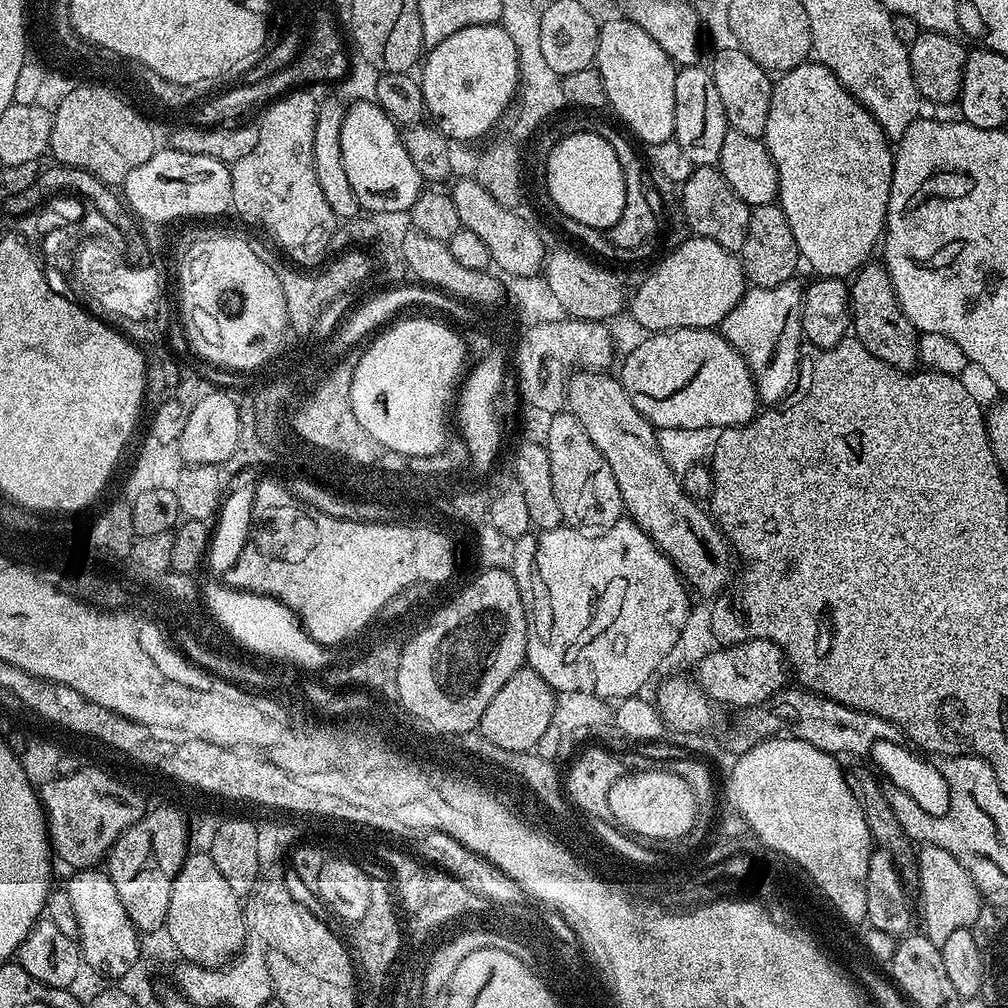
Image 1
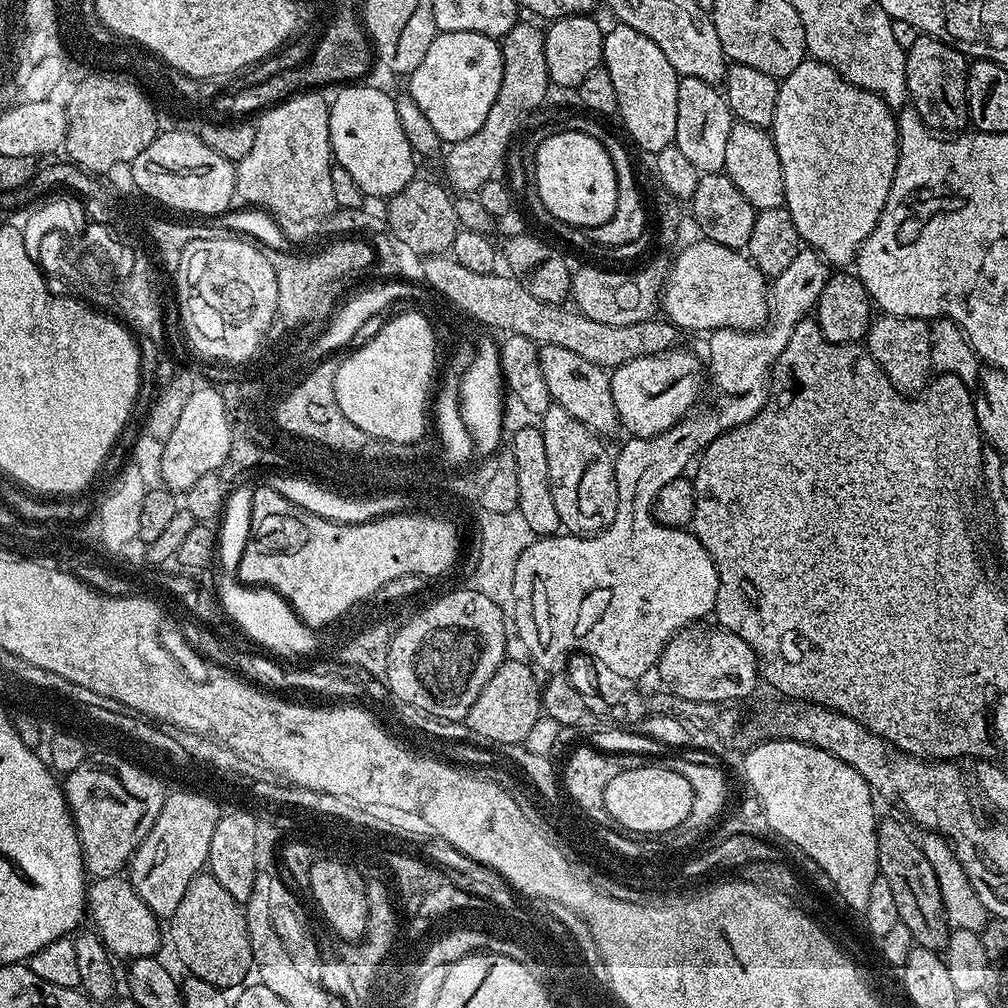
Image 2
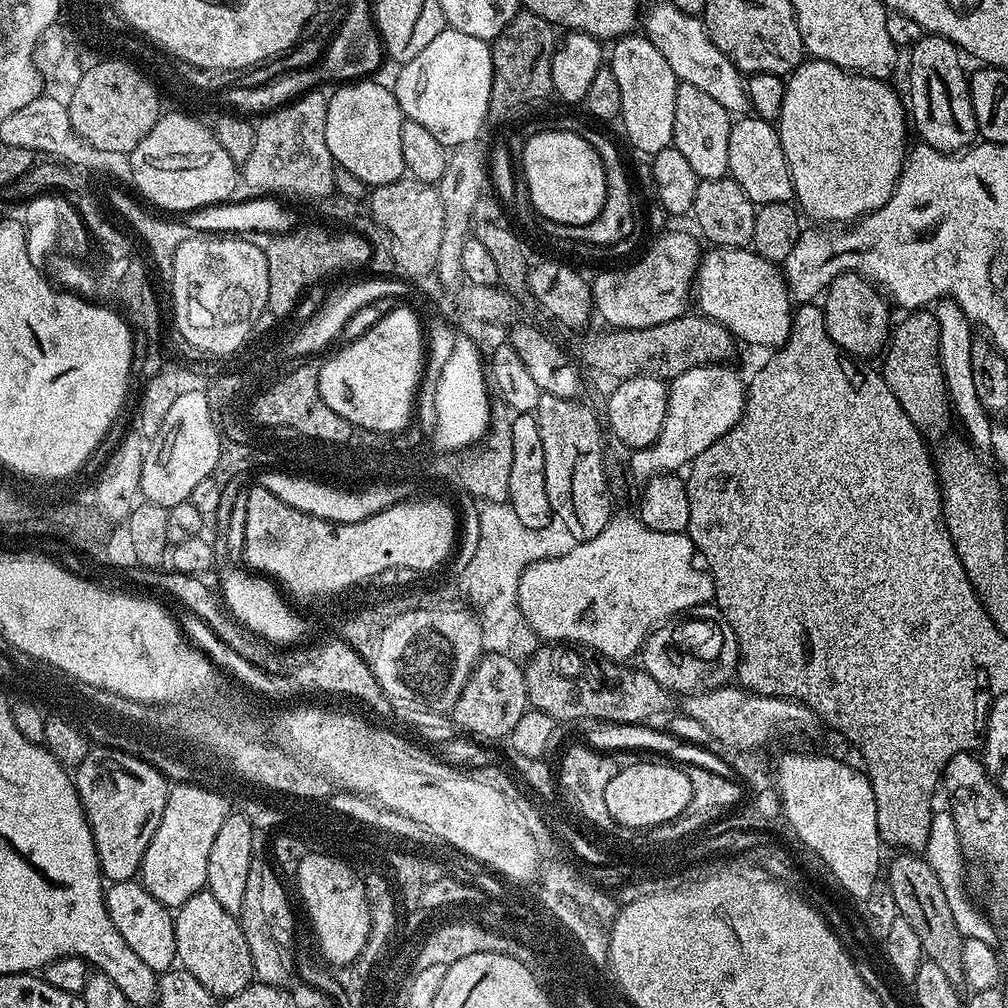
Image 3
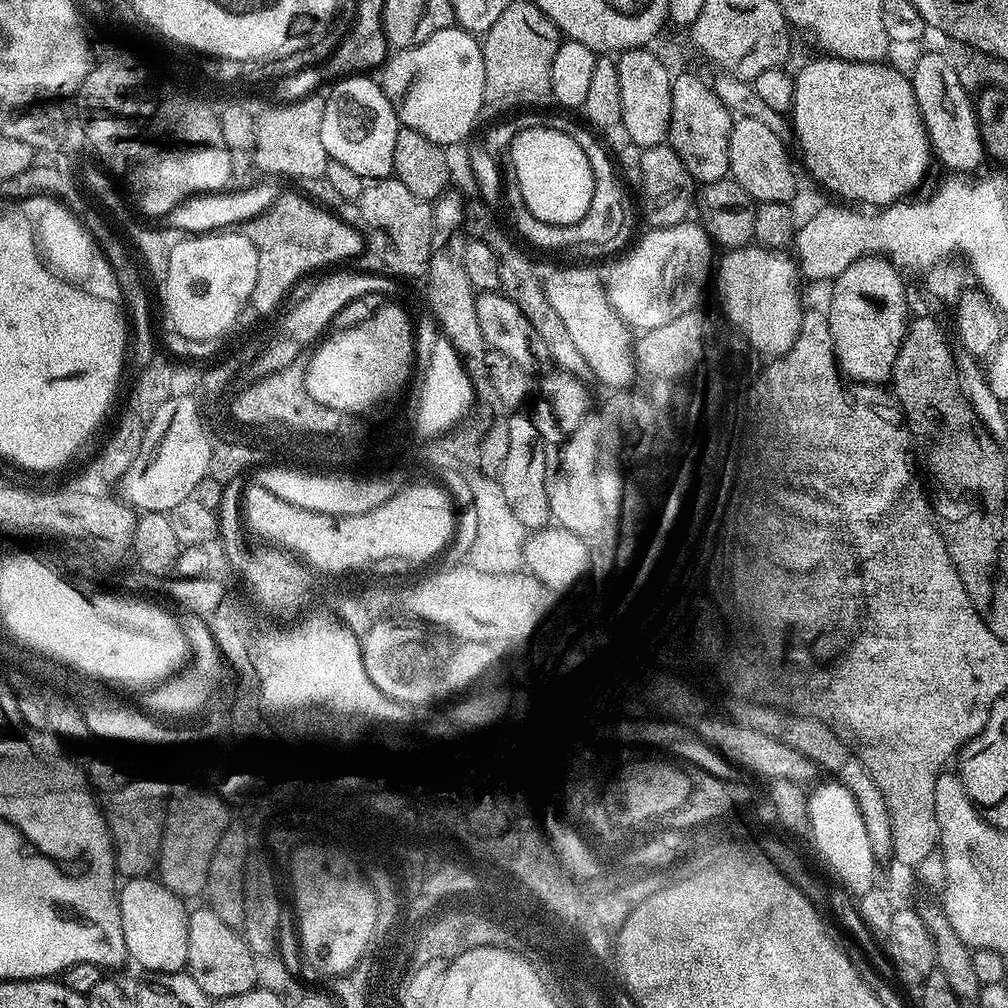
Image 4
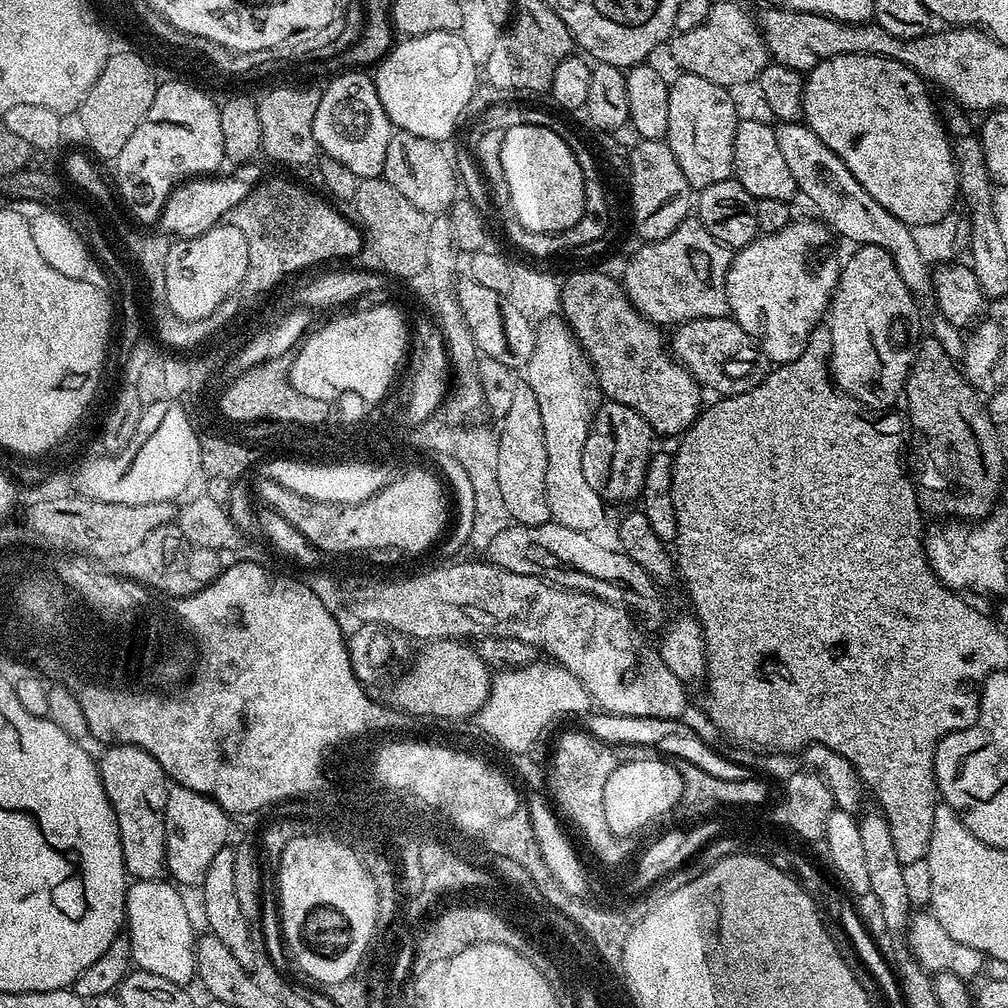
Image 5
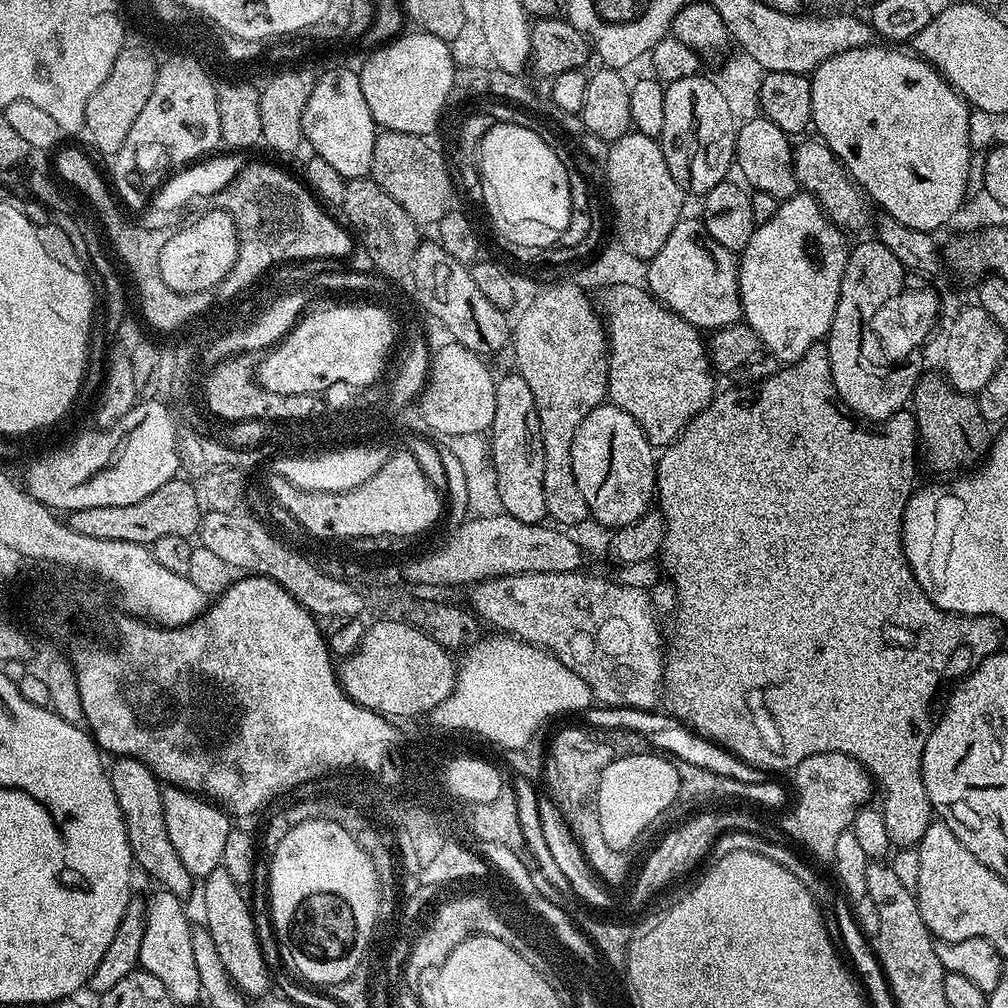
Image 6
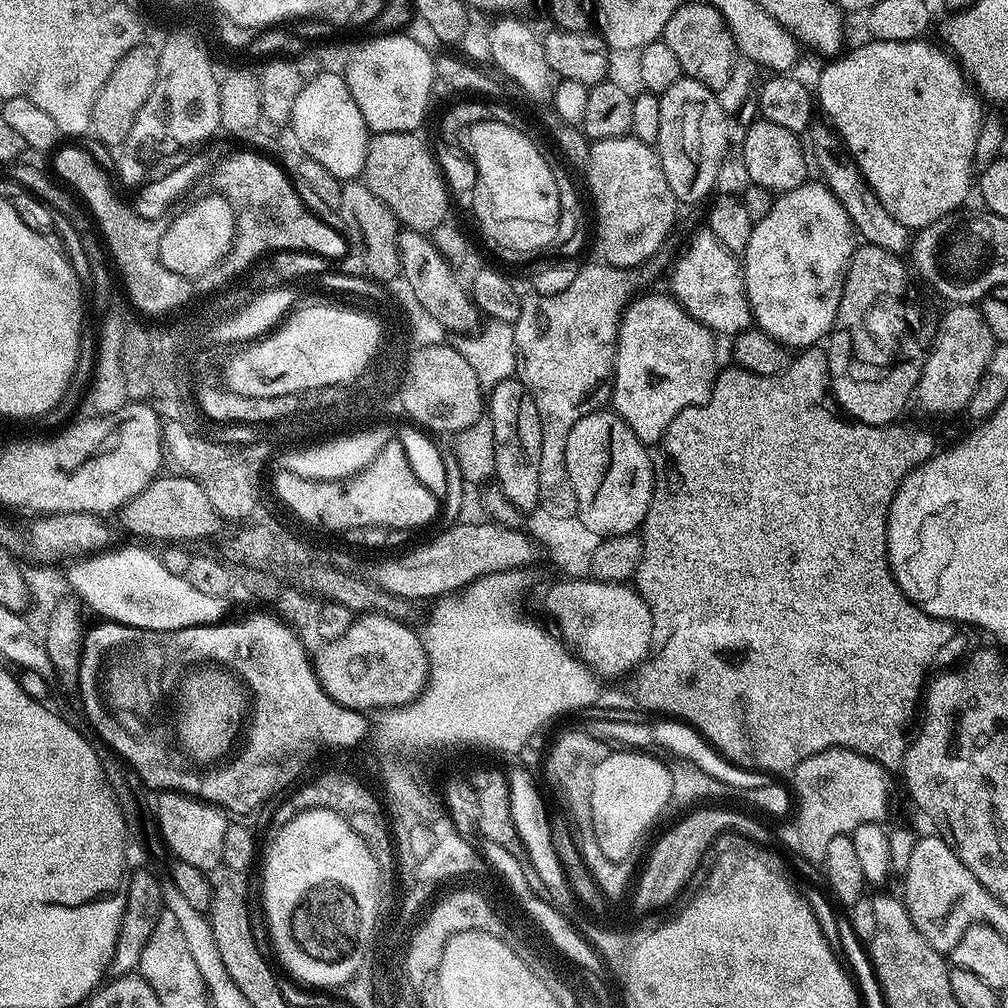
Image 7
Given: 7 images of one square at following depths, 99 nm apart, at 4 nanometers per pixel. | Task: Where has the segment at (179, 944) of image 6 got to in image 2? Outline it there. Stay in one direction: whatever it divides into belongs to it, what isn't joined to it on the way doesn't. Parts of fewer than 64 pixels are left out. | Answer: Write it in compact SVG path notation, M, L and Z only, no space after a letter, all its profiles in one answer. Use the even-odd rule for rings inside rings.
M123 875L101 876L91 881L88 890L87 911L93 920L95 931L113 957L152 958L160 948L161 921L152 913L150 906L138 898L131 879Z

